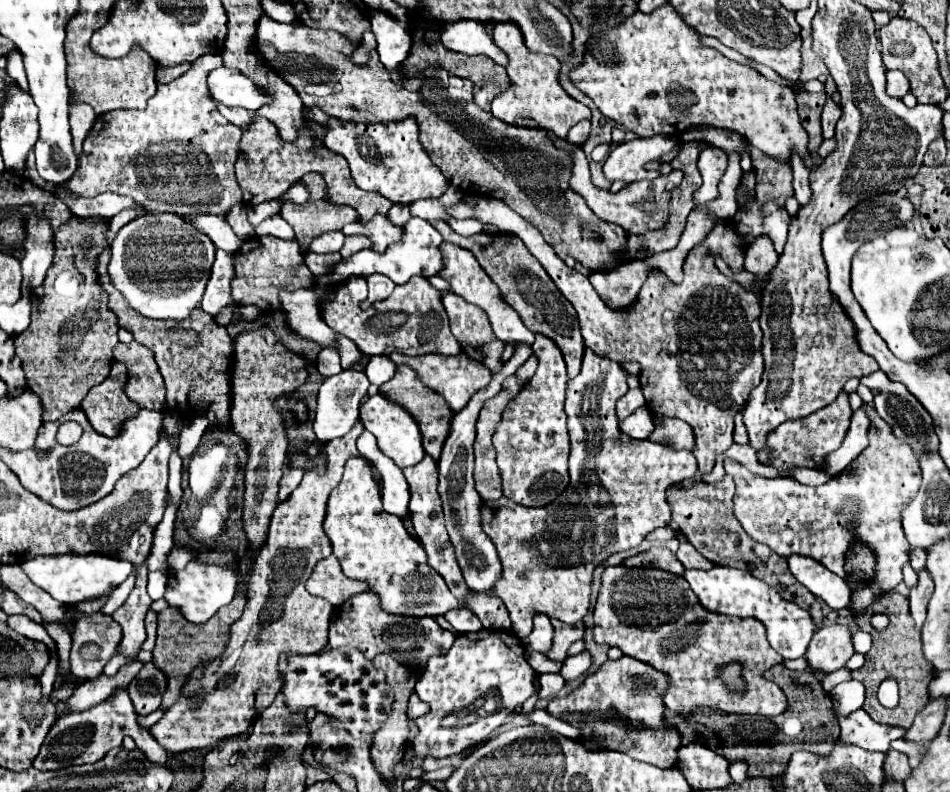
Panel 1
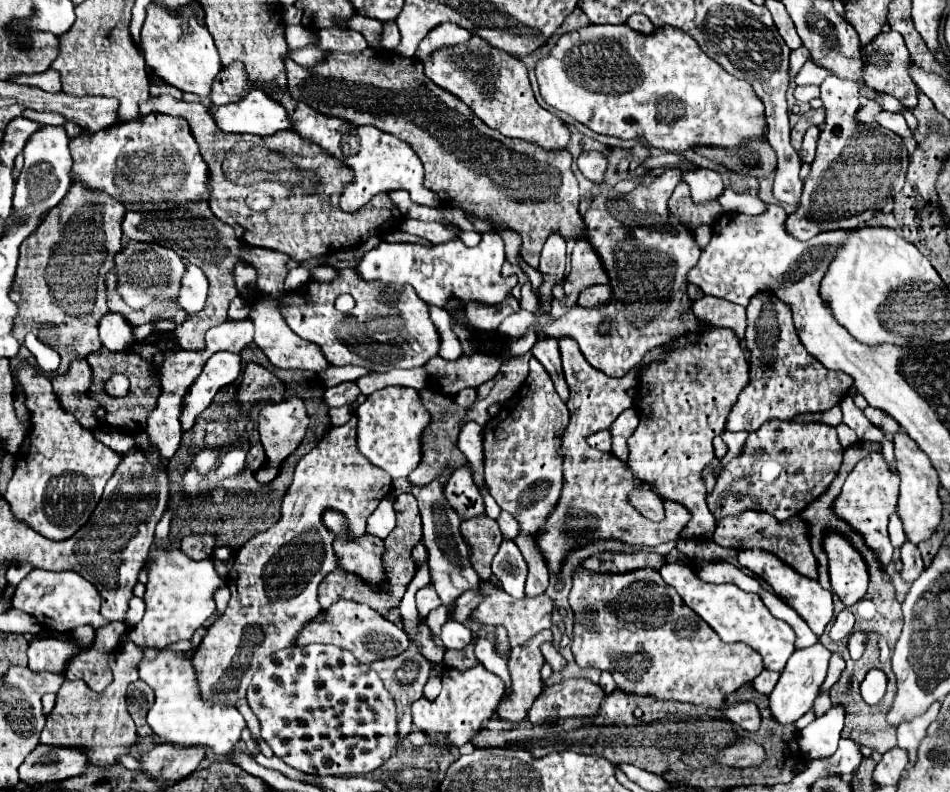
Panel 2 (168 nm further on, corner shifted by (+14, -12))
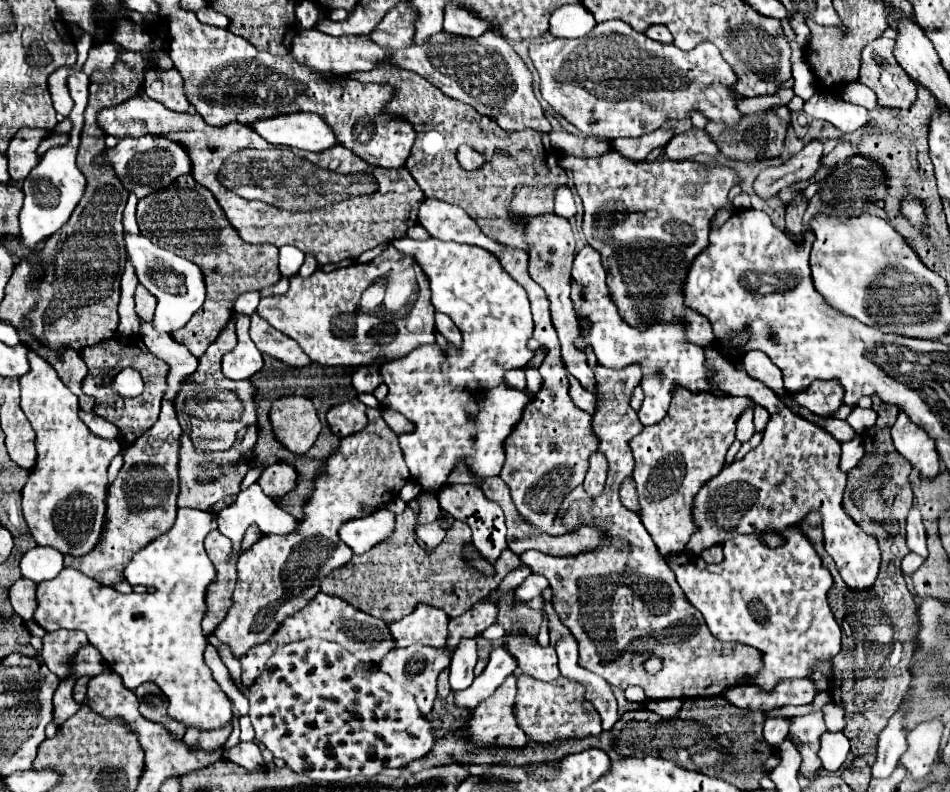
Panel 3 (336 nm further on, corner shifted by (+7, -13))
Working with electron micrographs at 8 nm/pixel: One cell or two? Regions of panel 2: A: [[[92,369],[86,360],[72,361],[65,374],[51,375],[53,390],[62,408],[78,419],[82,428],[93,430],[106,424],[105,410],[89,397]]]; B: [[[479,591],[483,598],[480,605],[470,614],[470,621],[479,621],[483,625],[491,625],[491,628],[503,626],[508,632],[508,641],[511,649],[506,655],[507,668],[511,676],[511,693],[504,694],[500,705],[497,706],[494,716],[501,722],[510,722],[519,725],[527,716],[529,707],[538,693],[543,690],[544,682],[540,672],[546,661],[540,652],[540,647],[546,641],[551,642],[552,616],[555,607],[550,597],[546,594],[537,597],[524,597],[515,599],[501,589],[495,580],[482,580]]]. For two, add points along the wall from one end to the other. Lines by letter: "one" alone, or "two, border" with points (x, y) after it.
A: one
B: two, border (549, 630), (544, 628), (522, 644), (511, 648)

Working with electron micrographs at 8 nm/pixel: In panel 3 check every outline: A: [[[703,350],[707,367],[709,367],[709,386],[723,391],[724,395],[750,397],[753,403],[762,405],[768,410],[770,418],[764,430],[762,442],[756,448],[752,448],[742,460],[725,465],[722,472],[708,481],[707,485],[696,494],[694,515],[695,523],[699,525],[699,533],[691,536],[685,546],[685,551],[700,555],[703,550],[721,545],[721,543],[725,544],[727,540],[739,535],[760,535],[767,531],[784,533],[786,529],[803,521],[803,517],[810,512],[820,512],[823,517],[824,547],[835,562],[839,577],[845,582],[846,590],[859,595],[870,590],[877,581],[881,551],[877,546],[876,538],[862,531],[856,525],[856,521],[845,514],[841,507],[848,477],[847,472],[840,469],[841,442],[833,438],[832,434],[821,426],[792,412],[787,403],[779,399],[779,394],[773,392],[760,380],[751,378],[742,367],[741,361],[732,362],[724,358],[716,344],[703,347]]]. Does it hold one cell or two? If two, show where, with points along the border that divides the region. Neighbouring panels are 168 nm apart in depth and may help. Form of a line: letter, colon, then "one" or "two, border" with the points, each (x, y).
A: one

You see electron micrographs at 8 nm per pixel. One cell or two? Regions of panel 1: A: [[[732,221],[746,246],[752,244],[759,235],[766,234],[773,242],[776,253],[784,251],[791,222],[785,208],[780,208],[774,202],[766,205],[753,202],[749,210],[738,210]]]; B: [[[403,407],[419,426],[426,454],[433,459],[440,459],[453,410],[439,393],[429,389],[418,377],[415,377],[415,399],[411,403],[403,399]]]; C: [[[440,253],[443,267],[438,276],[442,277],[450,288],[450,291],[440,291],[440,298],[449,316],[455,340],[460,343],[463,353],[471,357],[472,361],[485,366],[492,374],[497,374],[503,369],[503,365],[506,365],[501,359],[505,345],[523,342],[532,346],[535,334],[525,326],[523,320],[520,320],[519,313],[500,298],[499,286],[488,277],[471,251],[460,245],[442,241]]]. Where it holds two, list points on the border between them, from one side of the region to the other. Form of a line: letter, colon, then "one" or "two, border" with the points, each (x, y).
A: one
B: one
C: two, border (450, 291), (480, 307), (486, 314), (494, 334), (505, 344)

